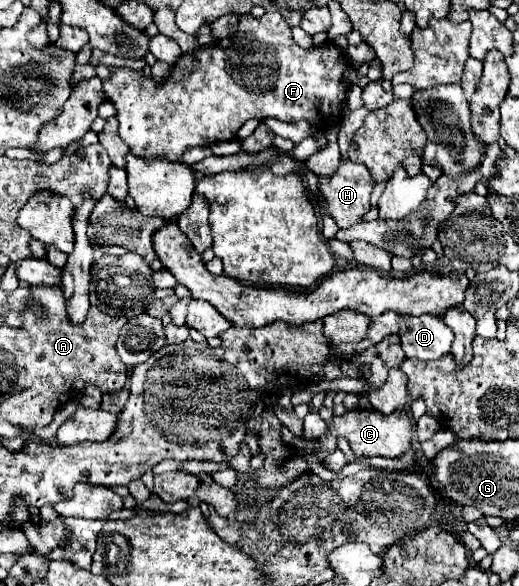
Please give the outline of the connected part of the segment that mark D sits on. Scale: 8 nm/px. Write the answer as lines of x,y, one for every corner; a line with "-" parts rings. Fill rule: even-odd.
403,314
399,322
401,348
409,358
439,358
449,354
453,332
437,314
409,316

